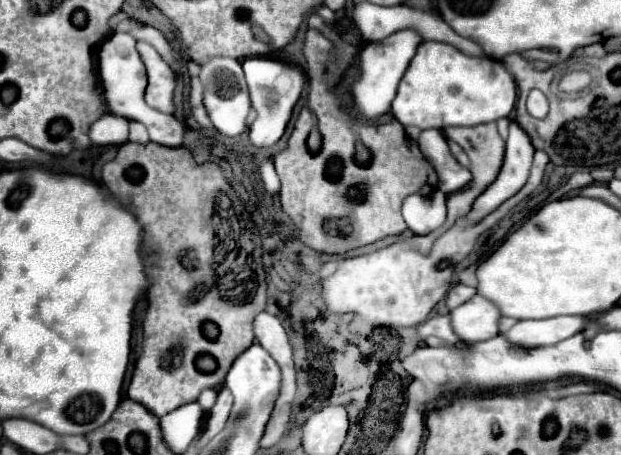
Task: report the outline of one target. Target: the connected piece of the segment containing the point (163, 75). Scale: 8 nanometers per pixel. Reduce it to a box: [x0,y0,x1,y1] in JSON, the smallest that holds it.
[138,41,176,113]

